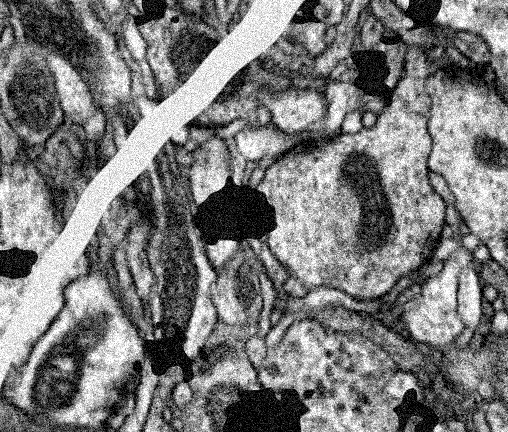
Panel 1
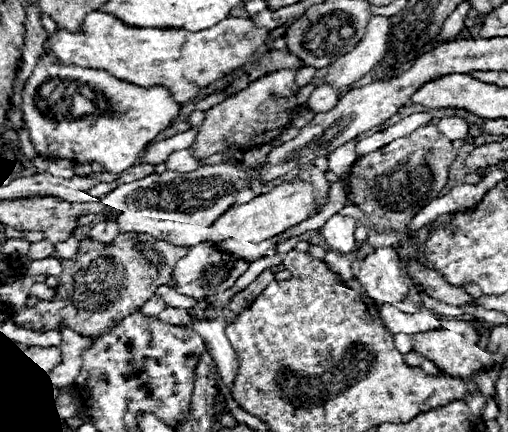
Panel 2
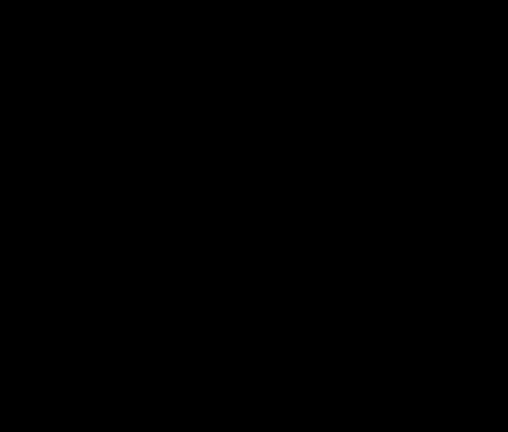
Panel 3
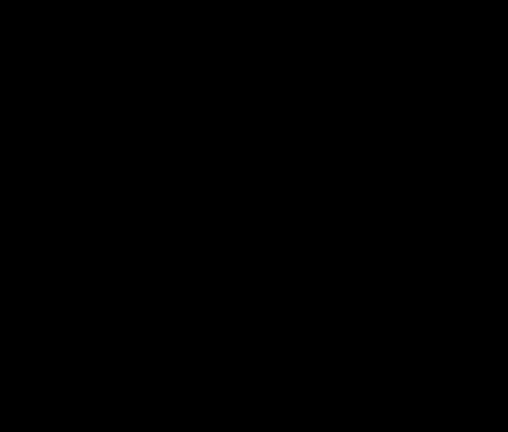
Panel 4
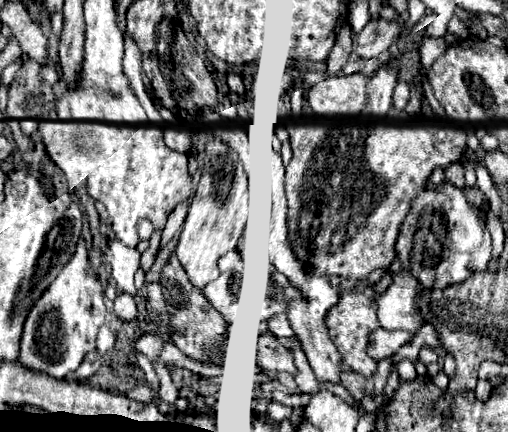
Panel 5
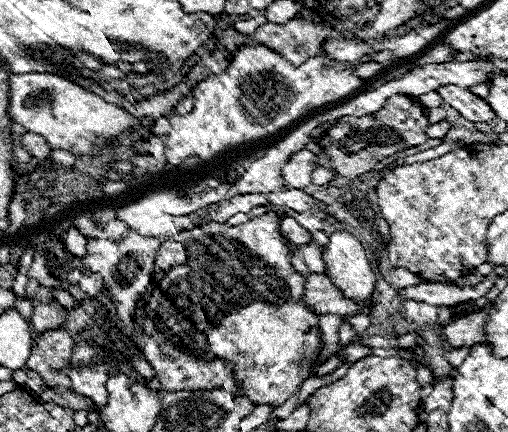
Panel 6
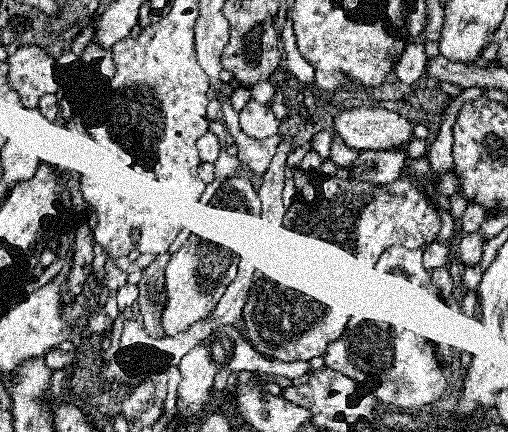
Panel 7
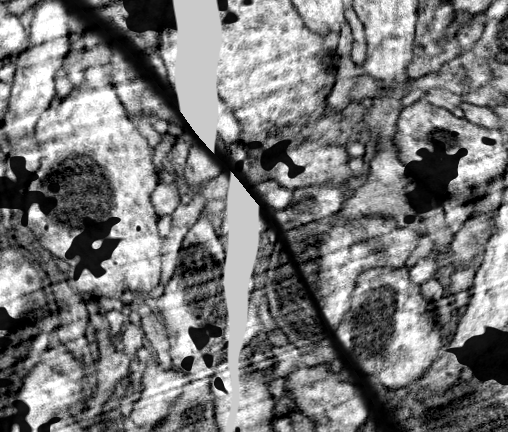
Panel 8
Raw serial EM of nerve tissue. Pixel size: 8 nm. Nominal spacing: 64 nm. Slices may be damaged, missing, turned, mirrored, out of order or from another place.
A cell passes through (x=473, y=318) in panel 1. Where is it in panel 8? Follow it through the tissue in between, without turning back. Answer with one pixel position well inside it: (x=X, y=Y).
(x=469, y=243)

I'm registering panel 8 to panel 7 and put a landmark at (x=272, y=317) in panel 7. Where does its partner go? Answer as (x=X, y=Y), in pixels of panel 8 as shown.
(x=301, y=309)

